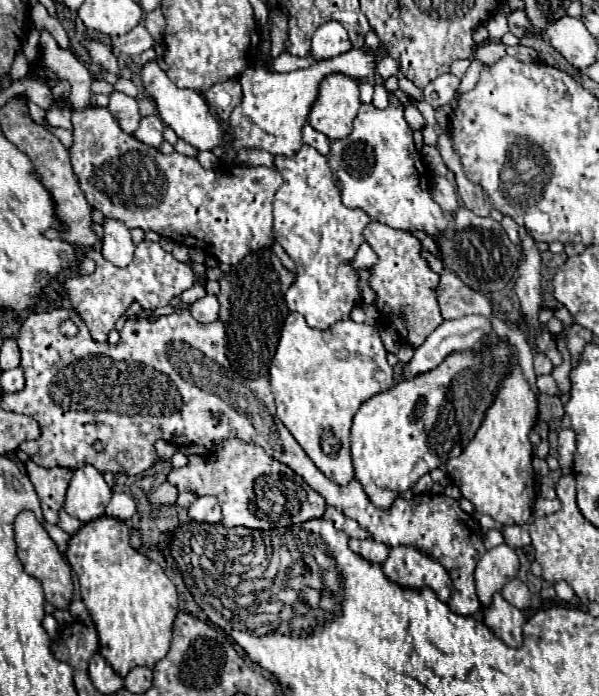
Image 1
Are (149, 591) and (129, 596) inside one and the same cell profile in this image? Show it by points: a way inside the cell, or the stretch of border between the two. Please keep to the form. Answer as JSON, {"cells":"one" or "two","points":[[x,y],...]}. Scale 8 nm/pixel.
{"cells":"one","points":[[135,588]]}

